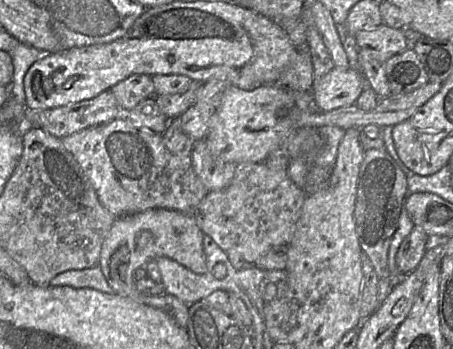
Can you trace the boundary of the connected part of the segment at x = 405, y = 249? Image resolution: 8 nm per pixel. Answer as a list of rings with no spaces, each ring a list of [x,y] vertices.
[[[413,226],[410,234],[402,241],[397,254],[396,265],[403,276],[412,273],[427,251],[430,237],[419,226]]]

